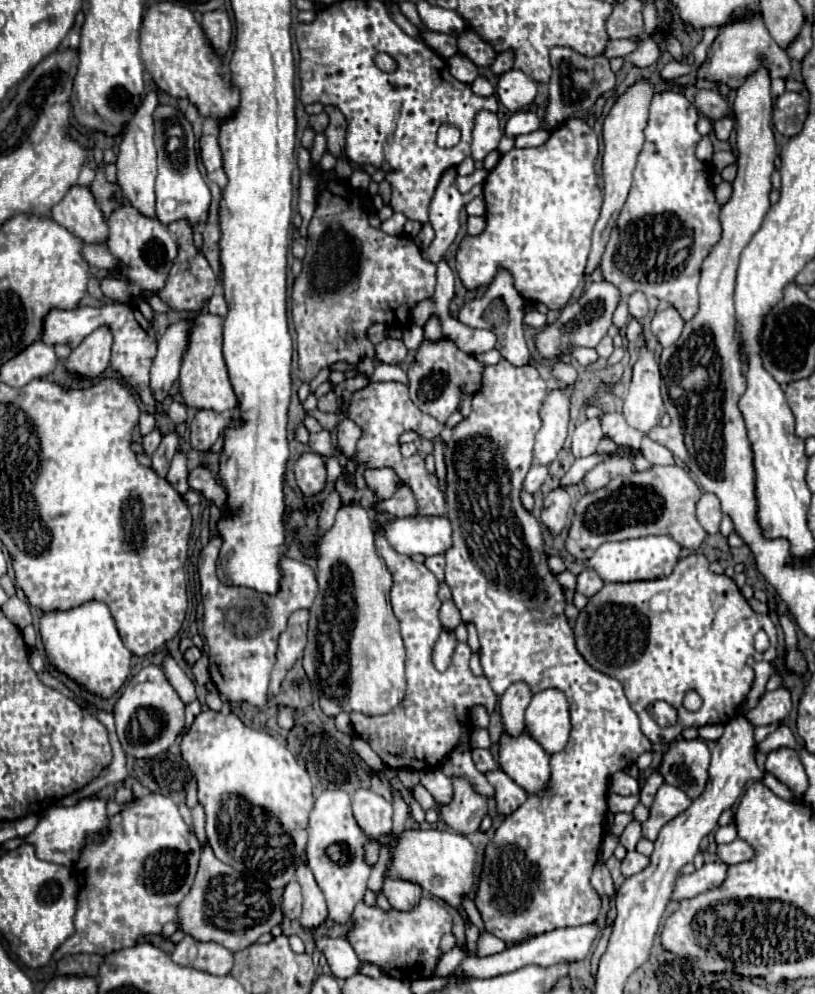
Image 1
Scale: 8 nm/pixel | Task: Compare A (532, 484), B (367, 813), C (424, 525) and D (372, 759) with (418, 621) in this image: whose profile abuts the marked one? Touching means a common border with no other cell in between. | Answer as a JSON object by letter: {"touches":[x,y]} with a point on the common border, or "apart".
{"A":"apart","B":"apart","C":{"touches":[392,545]},"D":{"touches":[371,748]}}

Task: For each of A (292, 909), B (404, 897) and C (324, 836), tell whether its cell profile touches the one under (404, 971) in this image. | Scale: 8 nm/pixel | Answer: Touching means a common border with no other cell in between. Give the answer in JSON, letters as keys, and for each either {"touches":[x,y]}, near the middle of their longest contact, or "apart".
{"A":"apart","B":{"touches":[408,909]},"C":{"touches":[352,910]}}

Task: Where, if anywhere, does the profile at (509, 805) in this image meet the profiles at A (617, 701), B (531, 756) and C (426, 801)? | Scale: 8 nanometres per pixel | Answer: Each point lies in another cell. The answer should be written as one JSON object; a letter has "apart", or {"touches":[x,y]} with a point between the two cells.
{"A":{"touches":[517,808]},"B":{"touches":[514,781]},"C":"apart"}

